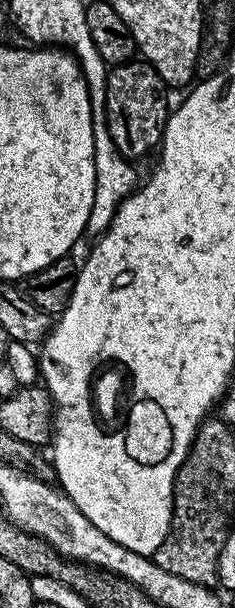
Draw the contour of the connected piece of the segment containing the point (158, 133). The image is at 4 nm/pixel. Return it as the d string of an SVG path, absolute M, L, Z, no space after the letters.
M144 60L124 62L110 69L105 83L105 119L111 132L111 140L115 140L115 148L119 148L121 155L128 160L141 158L148 150L156 151L160 147L165 125L171 113L170 91L159 76L159 72L151 63Z

